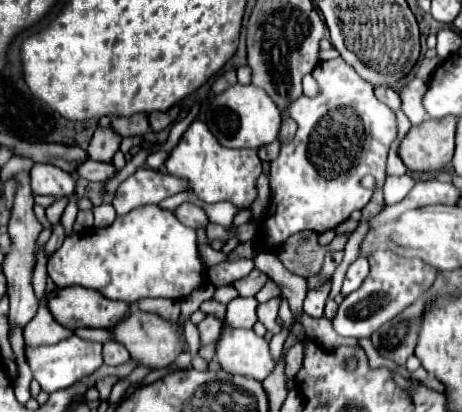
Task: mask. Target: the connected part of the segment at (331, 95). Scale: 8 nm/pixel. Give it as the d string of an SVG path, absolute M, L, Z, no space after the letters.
M336 57L330 61L320 61L314 67L312 77L320 87L318 95L300 95L296 103L288 105L286 115L296 121L298 131L292 141L280 145L280 155L270 161L270 207L258 233L258 239L270 251L282 247L284 241L294 233L314 231L320 235L346 221L354 209L364 209L374 193L374 189L368 187L364 179L372 177L374 187L384 185L386 155L390 143L396 139L396 121L392 109L374 97L374 87L360 79L360 75L356 75L356 71L352 71L344 59Z

